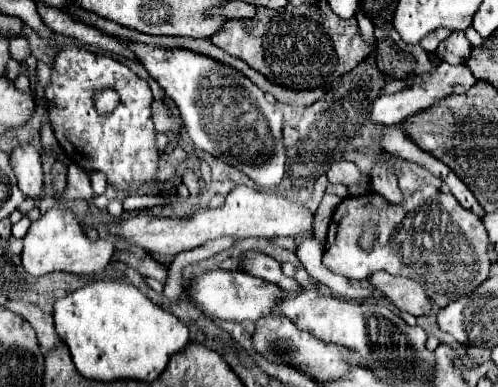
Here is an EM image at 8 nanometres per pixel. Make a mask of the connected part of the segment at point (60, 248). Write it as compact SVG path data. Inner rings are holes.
M56 198L56 206L48 210L40 220L32 222L28 234L24 236L24 250L22 250L22 266L32 276L44 276L50 272L72 272L72 274L94 274L106 268L114 254L114 246L108 238L98 238L90 242L80 226L80 218L62 208L60 200Z

